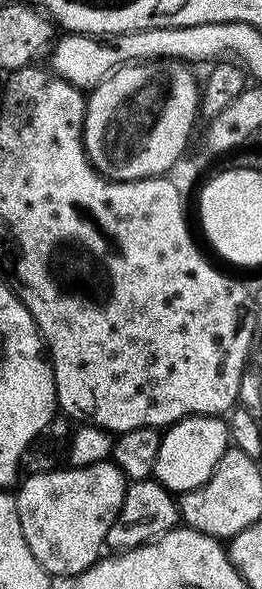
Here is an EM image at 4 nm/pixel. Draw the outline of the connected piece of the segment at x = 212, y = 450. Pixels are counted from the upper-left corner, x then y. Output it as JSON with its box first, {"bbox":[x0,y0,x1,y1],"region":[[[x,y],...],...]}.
{"bbox":[154,416,229,494],"region":[[[186,416],[163,432],[161,450],[157,450],[154,479],[173,494],[197,490],[213,474],[217,462],[229,447],[229,424],[218,416]]]}

